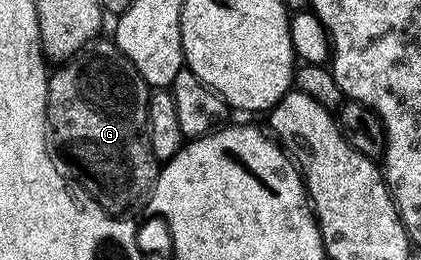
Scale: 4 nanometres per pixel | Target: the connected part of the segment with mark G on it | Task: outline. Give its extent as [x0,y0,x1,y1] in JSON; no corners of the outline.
[46,40,158,212]

